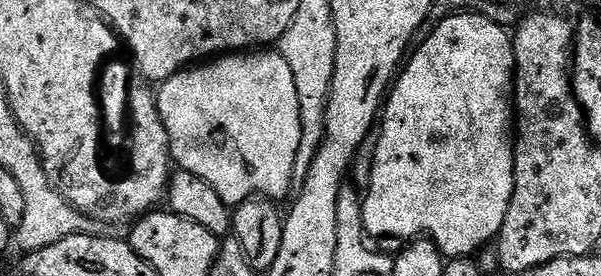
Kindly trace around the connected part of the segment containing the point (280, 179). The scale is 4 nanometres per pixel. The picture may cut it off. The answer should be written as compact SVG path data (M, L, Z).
M245 50L239 54L221 55L211 62L201 63L199 66L189 66L159 85L156 92L156 105L160 111L162 122L166 126L168 145L172 151L175 167L181 172L198 174L198 178L202 178L207 184L214 186L218 198L222 198L224 204L235 206L253 198L280 202L280 199L291 190L296 174L296 151L302 142L302 122L298 106L298 86L294 86L294 73L290 71L290 65L286 63L286 58L282 58L279 50Z

